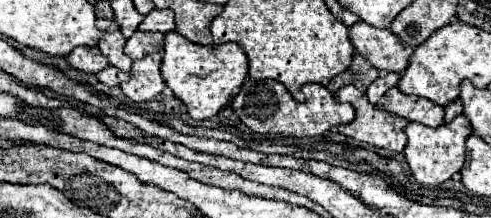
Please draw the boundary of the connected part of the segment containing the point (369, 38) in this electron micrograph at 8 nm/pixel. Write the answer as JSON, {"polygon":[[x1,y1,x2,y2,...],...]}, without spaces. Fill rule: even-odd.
{"polygon":[[359,21,349,29,349,37,357,53,379,71,403,73,407,69,413,47,403,45,391,29,377,29]]}

